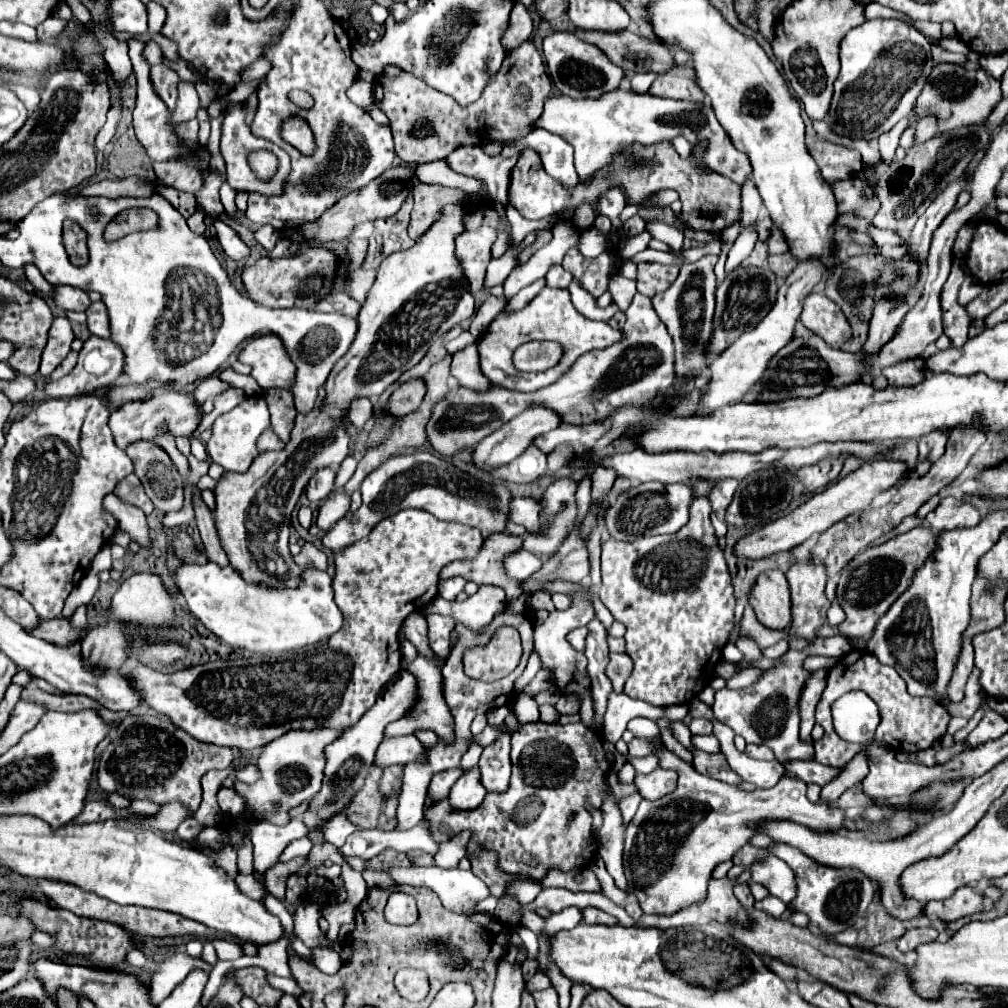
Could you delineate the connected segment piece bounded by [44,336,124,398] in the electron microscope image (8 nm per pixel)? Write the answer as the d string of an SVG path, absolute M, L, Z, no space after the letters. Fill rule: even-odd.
M90 336L82 350L80 350L80 356L78 356L78 364L76 368L66 376L57 381L49 381L44 392L50 396L50 398L72 398L72 396L82 396L82 394L90 394L90 392L96 392L100 388L106 388L110 386L120 374L122 374L122 366L124 366L124 356L122 356L122 350L112 342L112 340L104 340L104 338L98 338L98 336ZM90 354L98 354L92 356L88 360Z

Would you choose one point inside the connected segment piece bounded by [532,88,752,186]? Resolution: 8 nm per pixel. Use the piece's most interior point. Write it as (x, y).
(597, 128)

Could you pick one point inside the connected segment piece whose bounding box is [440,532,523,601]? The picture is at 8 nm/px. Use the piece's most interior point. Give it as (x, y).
(488, 568)

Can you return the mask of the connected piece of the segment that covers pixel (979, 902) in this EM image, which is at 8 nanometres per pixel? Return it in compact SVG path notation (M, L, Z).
M962 886L956 890L956 894L942 902L928 902L924 908L926 916L936 916L944 922L954 922L964 916L972 916L978 912L986 912L984 906L984 894L978 888Z

